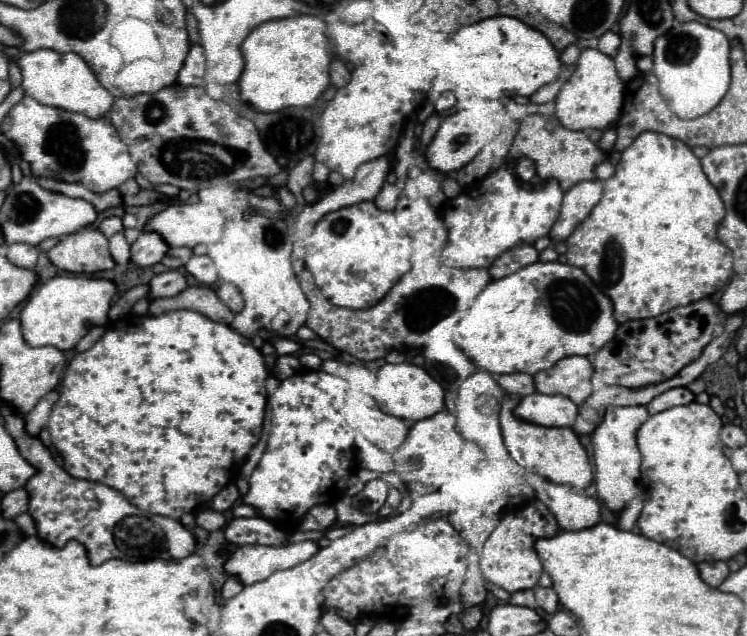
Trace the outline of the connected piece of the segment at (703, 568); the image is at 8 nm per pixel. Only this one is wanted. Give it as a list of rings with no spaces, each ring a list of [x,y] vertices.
[[[704,562],[704,564],[698,564],[698,570],[700,570],[700,576],[704,576],[704,582],[714,588],[720,586],[730,576],[726,562]]]

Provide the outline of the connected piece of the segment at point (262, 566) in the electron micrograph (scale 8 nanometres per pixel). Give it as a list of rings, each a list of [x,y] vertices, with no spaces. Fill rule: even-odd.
[[[312,540],[282,546],[262,546],[262,544],[240,546],[226,562],[226,570],[228,574],[238,574],[240,580],[248,586],[266,580],[276,570],[286,570],[312,558],[318,550],[320,546]]]

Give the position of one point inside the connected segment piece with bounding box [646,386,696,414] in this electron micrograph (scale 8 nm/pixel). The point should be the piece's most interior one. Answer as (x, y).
(675, 396)

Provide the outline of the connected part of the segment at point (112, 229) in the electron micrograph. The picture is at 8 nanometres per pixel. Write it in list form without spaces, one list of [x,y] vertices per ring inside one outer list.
[[[118,216],[104,218],[104,220],[100,222],[100,230],[102,230],[108,238],[114,236],[116,232],[122,232],[122,230],[124,230],[124,226],[122,226],[122,218],[118,218]]]

